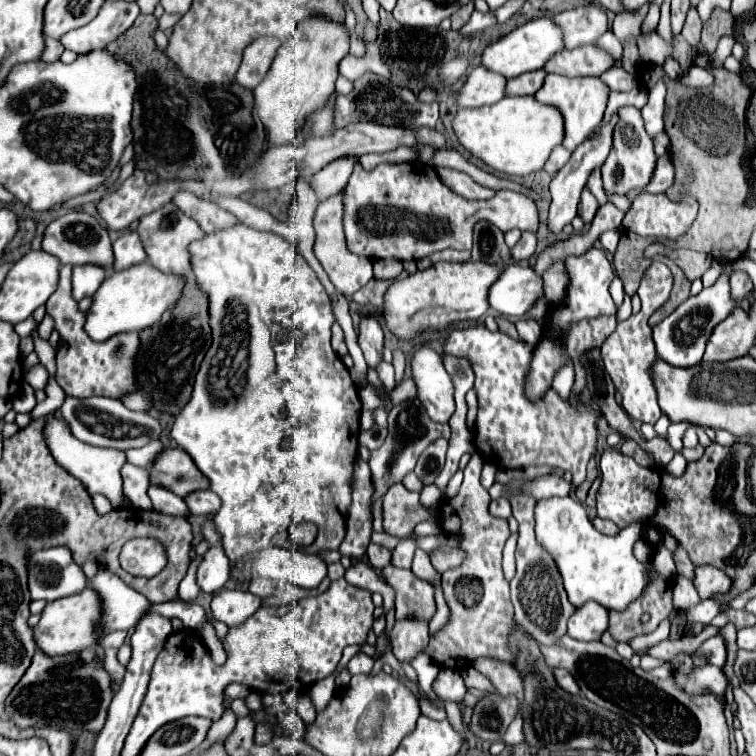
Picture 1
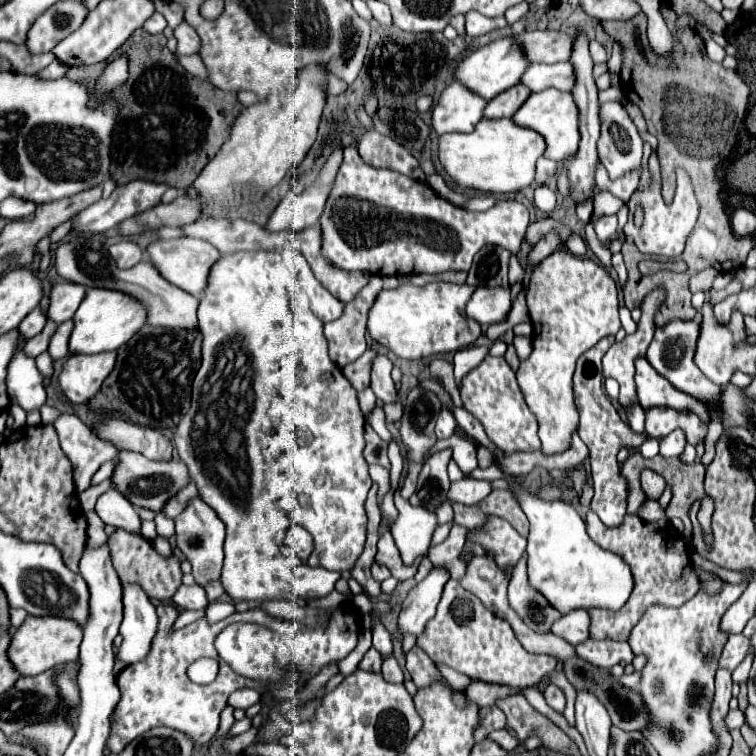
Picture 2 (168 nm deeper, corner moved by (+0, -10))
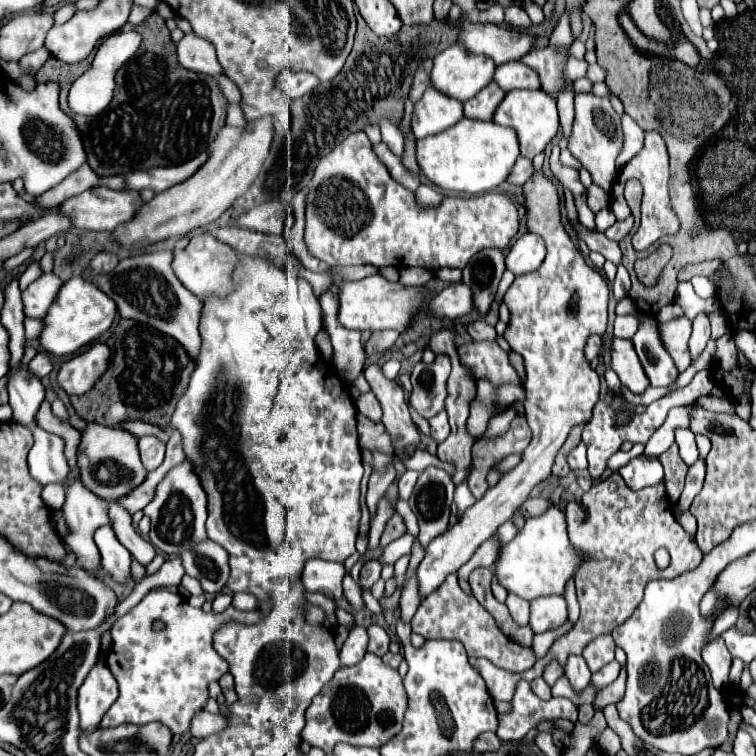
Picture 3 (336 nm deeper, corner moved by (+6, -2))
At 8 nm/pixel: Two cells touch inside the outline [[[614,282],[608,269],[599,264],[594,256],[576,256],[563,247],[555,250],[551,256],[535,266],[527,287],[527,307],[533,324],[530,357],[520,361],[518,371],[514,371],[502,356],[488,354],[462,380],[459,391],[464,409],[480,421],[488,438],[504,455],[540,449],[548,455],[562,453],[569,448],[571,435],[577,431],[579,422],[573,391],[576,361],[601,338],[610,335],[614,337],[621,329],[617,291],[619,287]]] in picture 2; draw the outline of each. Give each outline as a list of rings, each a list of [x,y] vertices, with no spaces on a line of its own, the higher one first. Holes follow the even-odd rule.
[[[563,247],[542,260],[538,266],[535,266],[532,273],[526,293],[529,316],[531,324],[533,324],[532,353],[526,360],[520,361],[515,374],[523,398],[539,425],[538,436],[544,454],[562,453],[567,450],[571,443],[572,433],[577,431],[579,415],[573,391],[576,361],[589,348],[595,346],[601,338],[610,335],[614,337],[621,329],[618,306],[619,292],[617,291],[619,287],[614,282],[608,269],[599,264],[594,256],[576,256]]]
[[[488,354],[481,364],[464,377],[459,391],[464,409],[480,421],[484,432],[501,453],[511,455],[541,449],[539,425],[518,387],[515,371],[505,358]]]

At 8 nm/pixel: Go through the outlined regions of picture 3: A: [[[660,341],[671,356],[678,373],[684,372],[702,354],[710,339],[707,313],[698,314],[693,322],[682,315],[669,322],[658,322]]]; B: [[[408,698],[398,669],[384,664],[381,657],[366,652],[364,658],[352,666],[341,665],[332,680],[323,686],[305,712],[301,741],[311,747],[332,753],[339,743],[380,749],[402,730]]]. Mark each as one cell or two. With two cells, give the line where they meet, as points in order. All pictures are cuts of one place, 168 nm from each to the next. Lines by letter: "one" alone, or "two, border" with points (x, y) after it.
A: two, border (693, 322), (687, 341), (687, 350), (691, 362)
B: one

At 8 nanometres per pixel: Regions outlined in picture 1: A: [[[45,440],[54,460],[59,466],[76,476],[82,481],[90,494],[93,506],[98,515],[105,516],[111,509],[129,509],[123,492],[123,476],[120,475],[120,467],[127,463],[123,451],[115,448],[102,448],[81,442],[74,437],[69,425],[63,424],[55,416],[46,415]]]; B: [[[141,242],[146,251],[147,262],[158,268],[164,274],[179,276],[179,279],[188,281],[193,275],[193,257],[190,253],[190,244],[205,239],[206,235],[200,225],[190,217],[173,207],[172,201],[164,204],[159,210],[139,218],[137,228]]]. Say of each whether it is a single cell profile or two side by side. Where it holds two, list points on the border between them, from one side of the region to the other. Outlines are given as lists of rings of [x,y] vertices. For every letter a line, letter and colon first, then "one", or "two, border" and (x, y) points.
A: two, border (91, 497), (95, 493), (99, 493), (109, 502), (112, 508)
B: one

